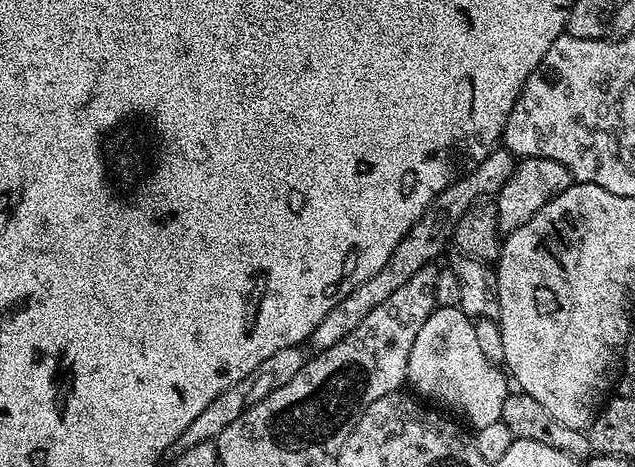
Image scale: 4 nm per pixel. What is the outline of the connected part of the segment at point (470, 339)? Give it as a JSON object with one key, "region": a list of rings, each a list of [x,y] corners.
{"region":[[[438,307],[428,321],[424,321],[420,333],[416,333],[416,341],[412,341],[406,377],[409,386],[414,386],[423,400],[443,403],[447,412],[463,415],[471,423],[471,428],[477,429],[501,420],[508,394],[507,376],[501,366],[484,357],[476,342],[474,320],[459,308]]]}

